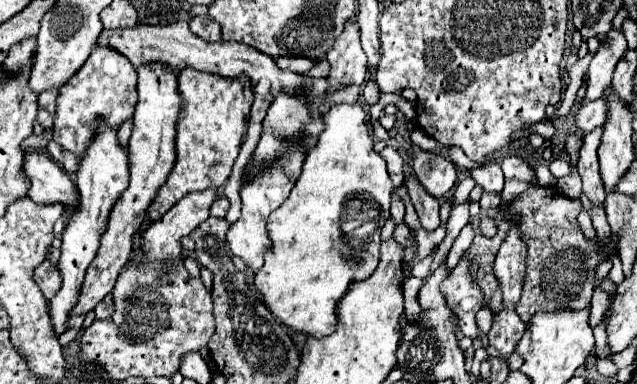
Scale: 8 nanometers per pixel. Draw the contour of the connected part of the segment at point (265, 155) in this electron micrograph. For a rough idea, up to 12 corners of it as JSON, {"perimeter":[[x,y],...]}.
{"perimeter":[[278,94],[226,236],[252,272],[268,252],[268,216],[300,176],[308,98]]}

